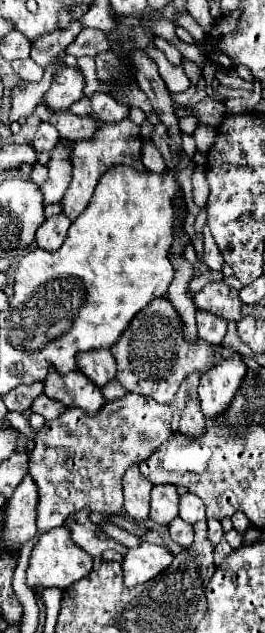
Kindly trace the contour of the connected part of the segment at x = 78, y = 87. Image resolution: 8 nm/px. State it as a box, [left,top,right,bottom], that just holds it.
[43,66,85,112]

